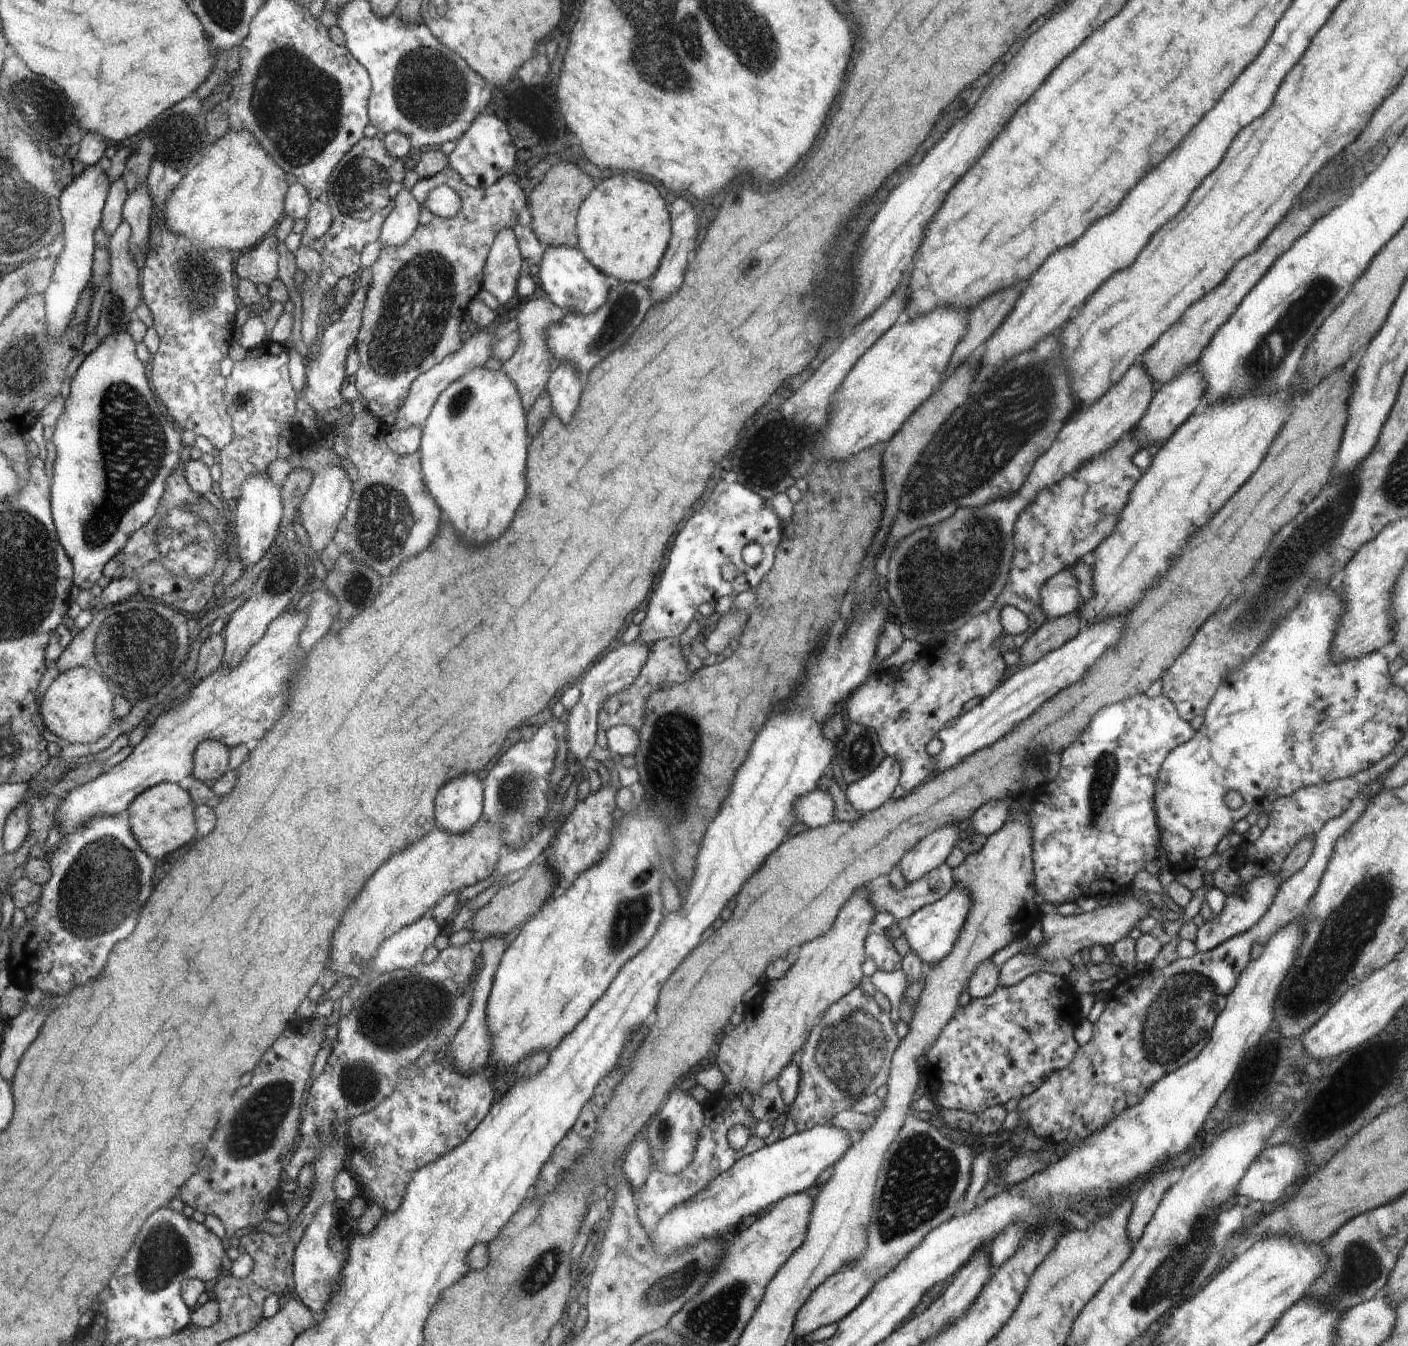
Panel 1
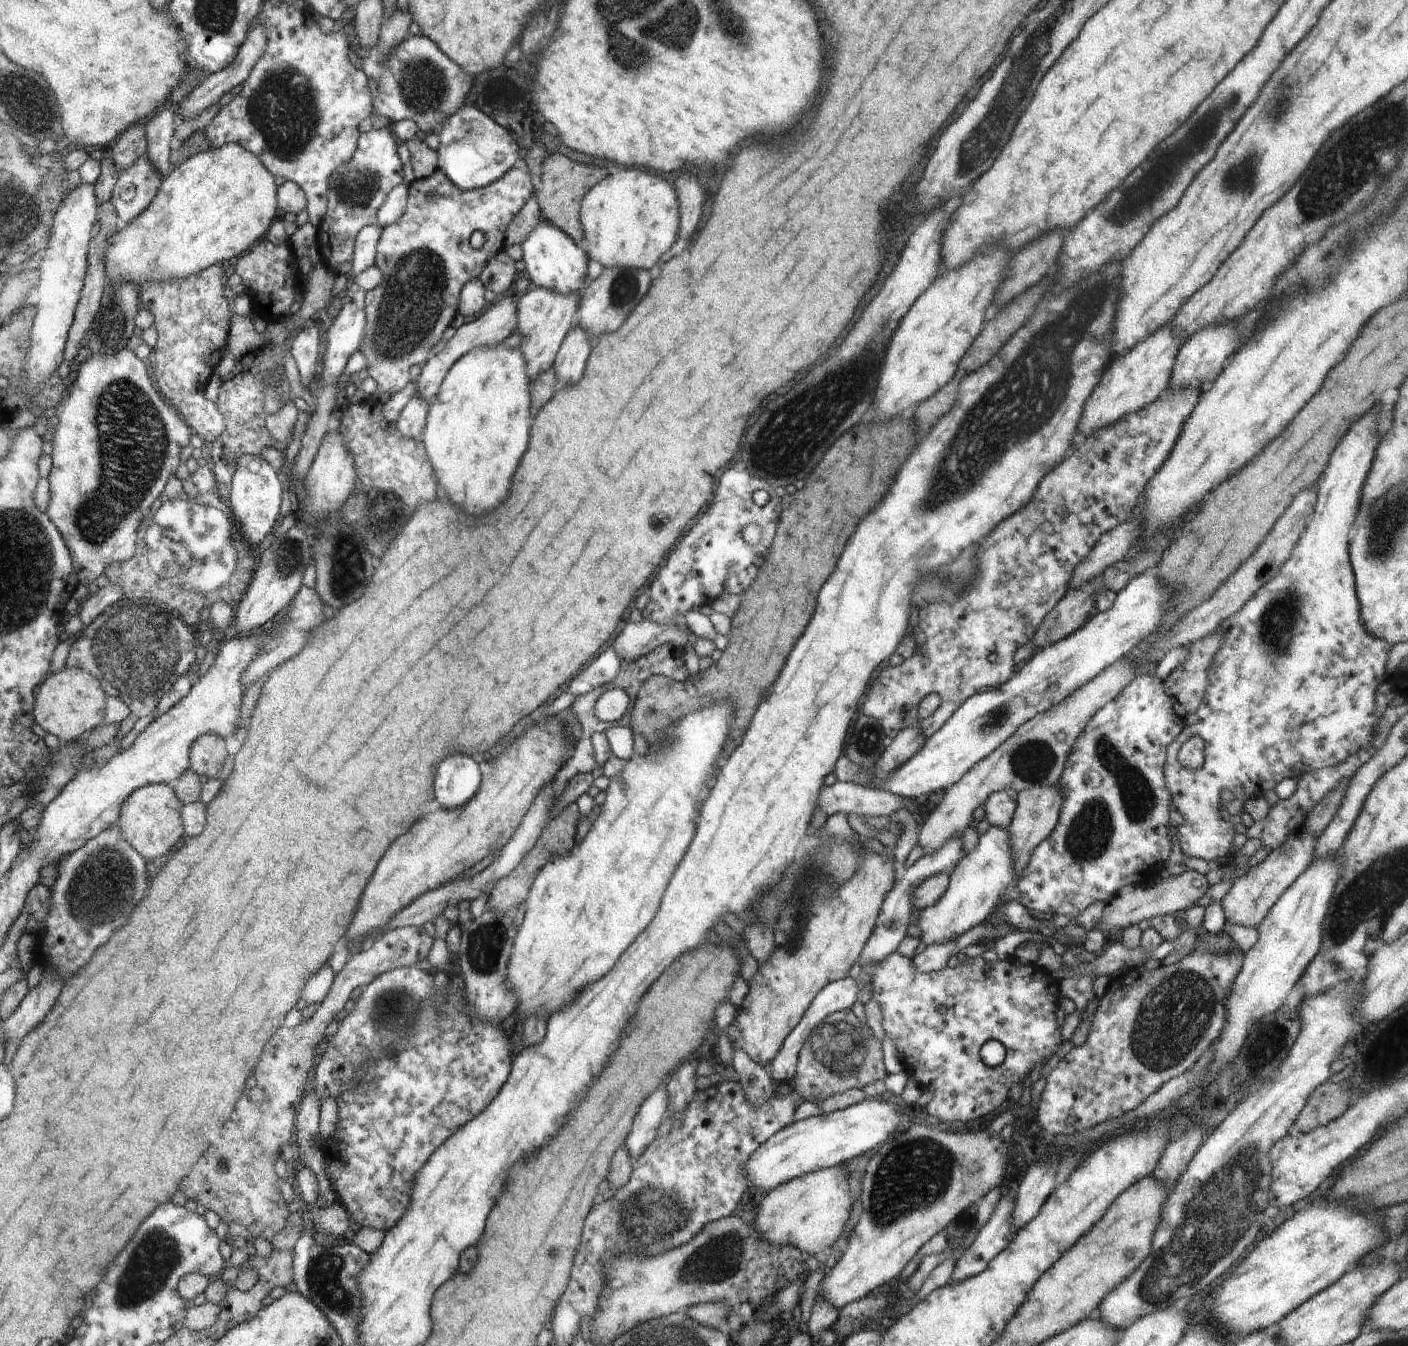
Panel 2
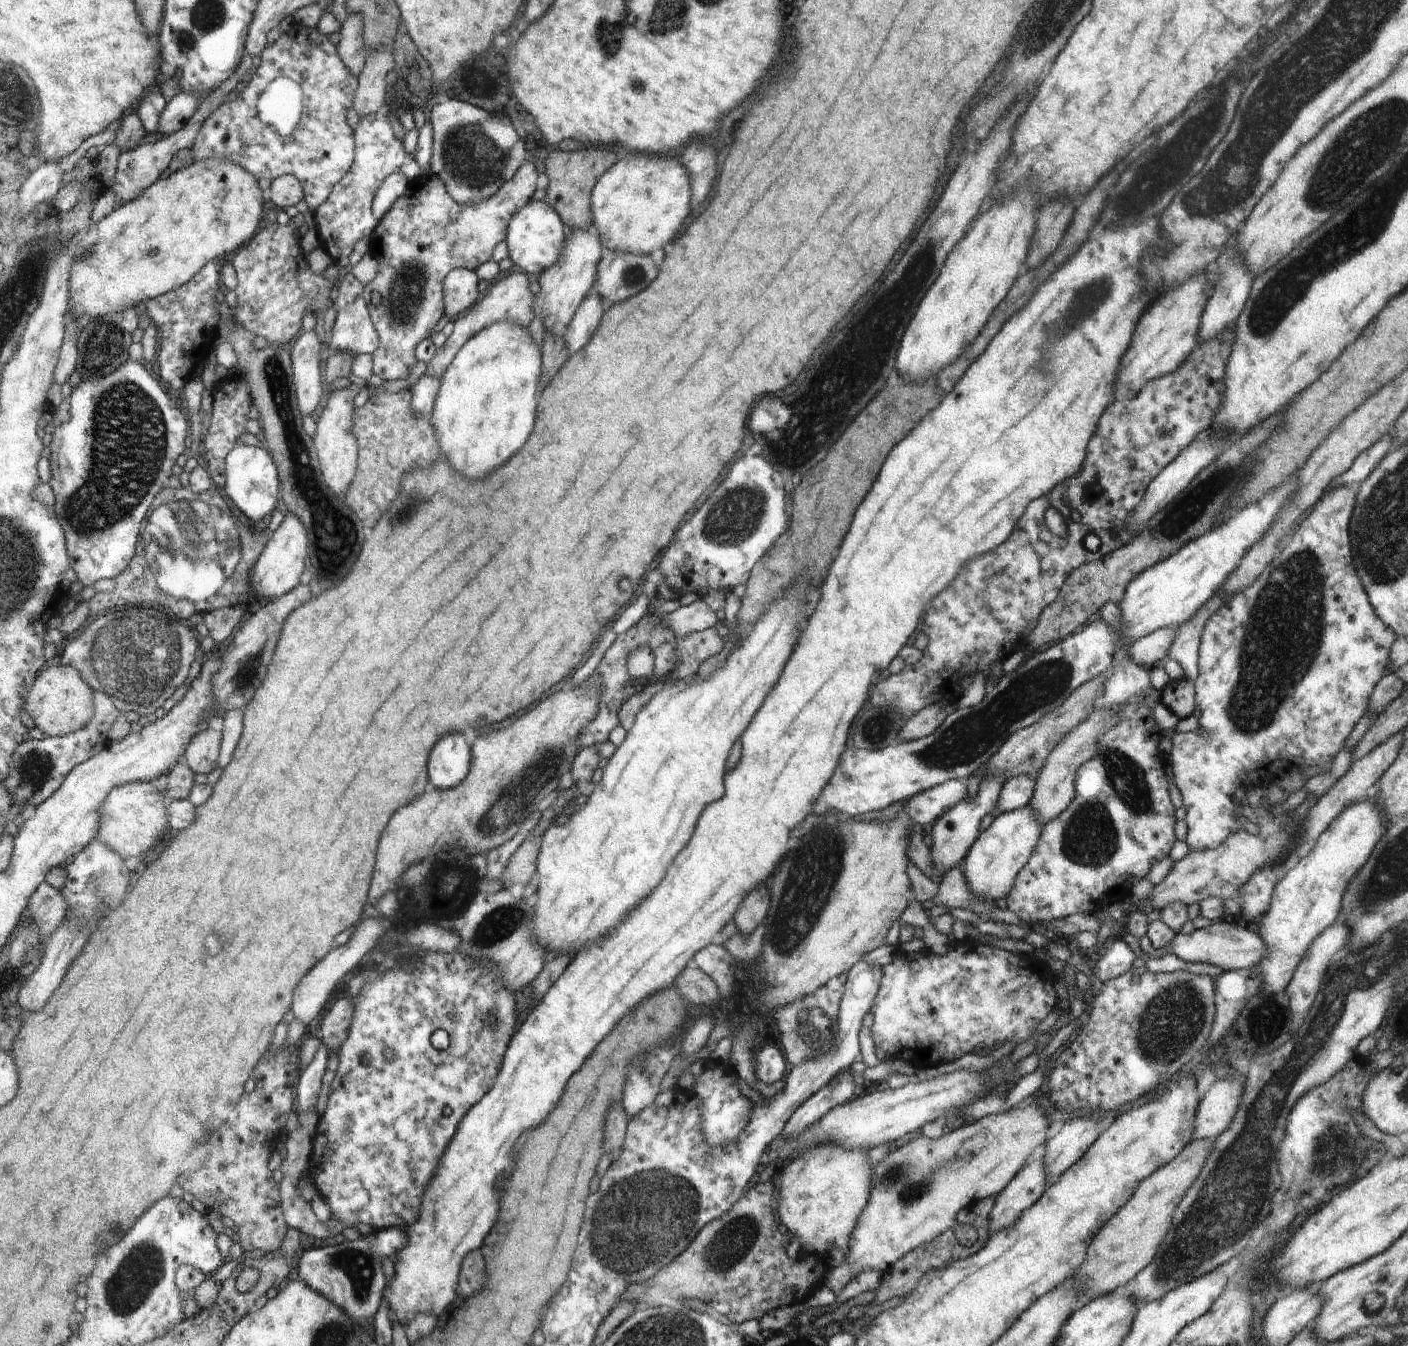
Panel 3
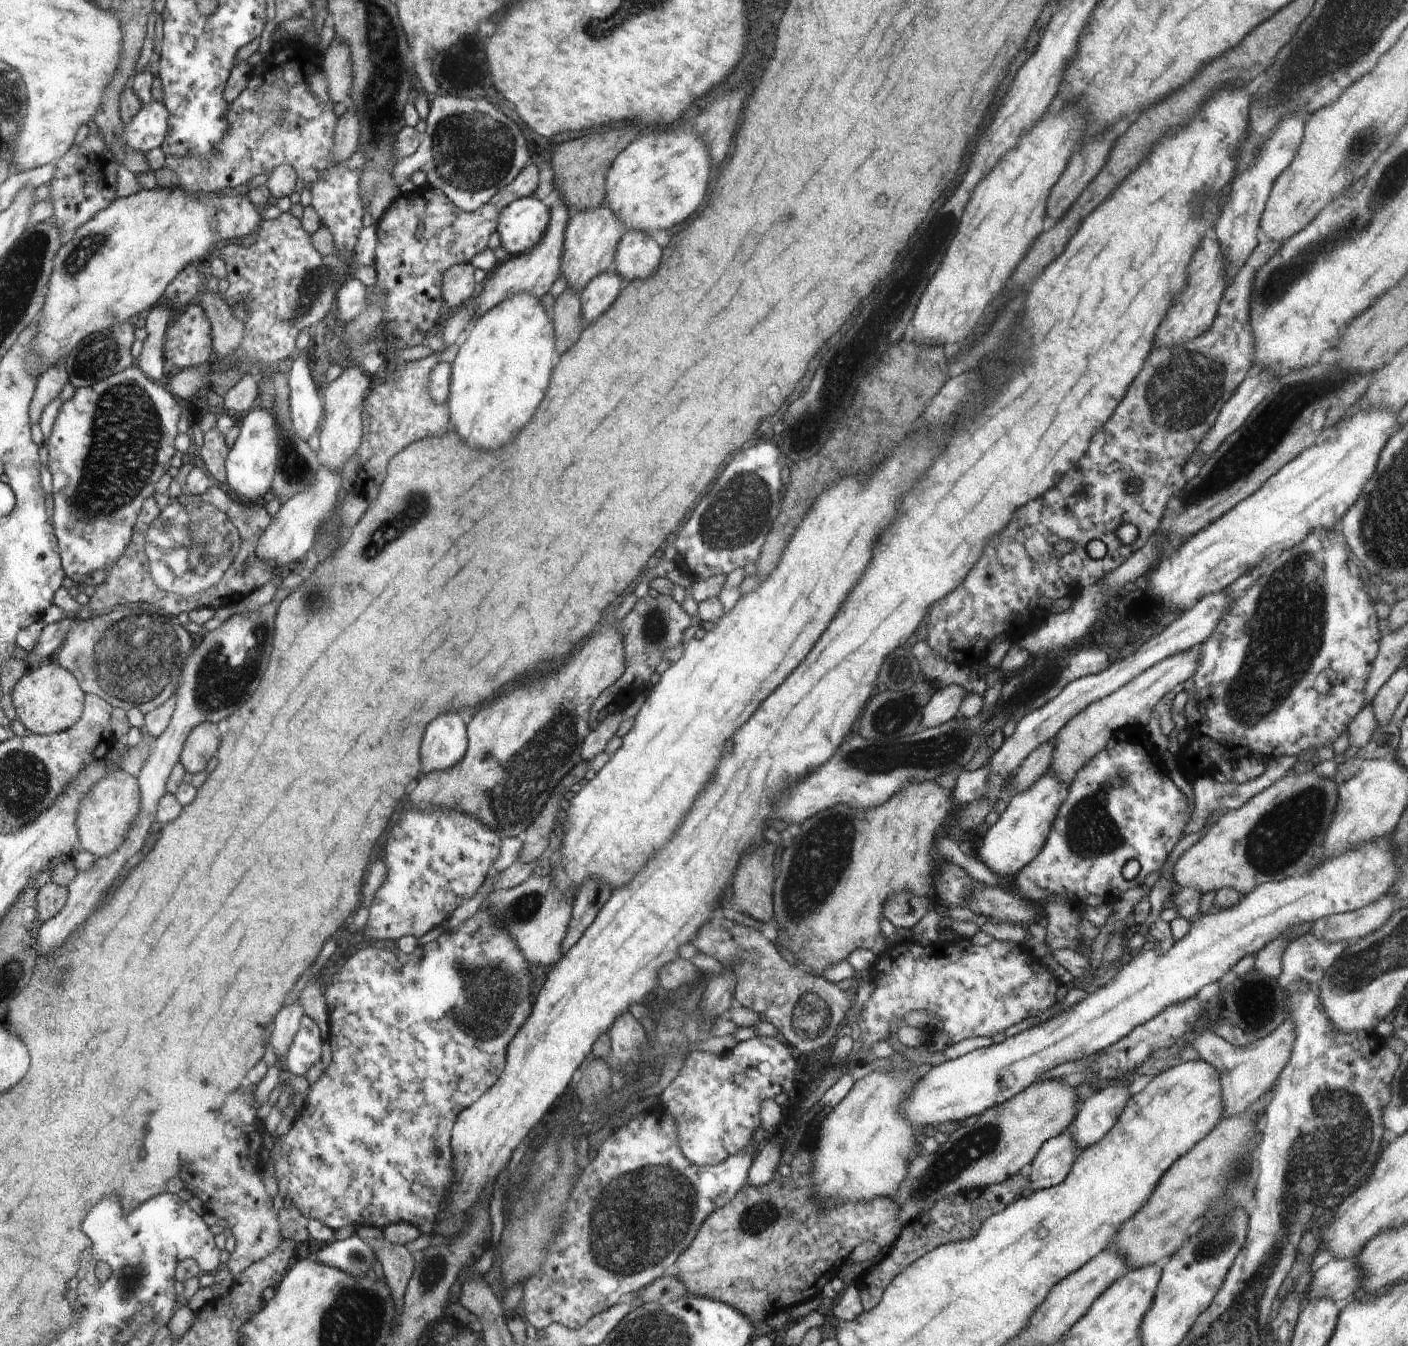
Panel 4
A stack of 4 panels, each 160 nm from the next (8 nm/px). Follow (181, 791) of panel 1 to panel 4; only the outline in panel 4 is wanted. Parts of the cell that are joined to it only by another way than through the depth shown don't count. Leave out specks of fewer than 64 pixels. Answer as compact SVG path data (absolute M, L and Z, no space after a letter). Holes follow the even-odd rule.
M120 769L98 781L81 802L77 817L79 844L78 849L91 852L97 858L109 857L117 852L127 840L131 825L141 812L141 791L137 778L132 778Z

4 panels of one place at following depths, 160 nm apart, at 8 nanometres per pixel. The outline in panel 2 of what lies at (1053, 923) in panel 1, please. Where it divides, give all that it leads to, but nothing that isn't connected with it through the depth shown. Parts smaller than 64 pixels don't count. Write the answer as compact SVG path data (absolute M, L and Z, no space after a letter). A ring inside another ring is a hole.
M1192 869L1185 870L1178 877L1172 876L1161 882L1149 882L1145 886L1134 885L1124 887L1110 902L1105 904L1102 916L1098 920L1097 927L1102 934L1120 935L1121 932L1132 925L1138 925L1141 920L1154 919L1155 916L1172 915L1178 910L1186 910L1194 905L1197 899L1204 896L1206 890L1210 888L1206 875L1202 875Z

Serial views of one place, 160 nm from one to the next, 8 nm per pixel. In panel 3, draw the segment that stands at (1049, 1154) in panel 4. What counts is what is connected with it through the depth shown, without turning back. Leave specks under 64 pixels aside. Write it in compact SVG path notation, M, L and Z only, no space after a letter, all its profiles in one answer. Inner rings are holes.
M1038 1145L1018 1174L996 1195L990 1211L988 1238L1011 1229L1020 1215L1048 1188L1043 1164L1045 1145Z

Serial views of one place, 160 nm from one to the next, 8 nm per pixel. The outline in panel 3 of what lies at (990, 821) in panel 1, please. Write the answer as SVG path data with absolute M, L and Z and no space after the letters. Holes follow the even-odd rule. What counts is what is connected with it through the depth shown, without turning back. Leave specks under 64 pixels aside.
M1026 775L1008 779L1001 786L997 800L1000 812L1020 810L1029 804L1035 787L1035 780Z

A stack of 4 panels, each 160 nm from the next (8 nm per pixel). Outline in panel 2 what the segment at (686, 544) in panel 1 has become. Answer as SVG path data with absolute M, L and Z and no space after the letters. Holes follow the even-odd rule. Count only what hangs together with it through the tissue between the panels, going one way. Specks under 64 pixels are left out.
M726 470L718 484L712 504L678 544L678 550L670 554L666 566L659 570L656 580L650 584L650 600L641 612L644 619L661 625L674 625L676 618L688 613L692 606L710 605L724 593L742 595L758 576L775 537L782 498L776 495L773 486L751 477L744 470ZM756 490L764 490L770 495L764 506L759 506L752 499ZM754 523L762 527L762 538L758 544L751 546L742 538L742 528Z

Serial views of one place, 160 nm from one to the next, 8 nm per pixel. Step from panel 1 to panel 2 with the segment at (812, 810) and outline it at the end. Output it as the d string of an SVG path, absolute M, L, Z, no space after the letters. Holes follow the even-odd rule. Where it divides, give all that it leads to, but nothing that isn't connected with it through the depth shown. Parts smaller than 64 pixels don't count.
M837 781L831 786L824 785L818 793L817 806L822 809L824 814L830 818L836 812L842 814L857 814L868 816L889 816L896 812L901 806L904 806L912 814L920 814L924 812L923 802L914 802L914 800L907 800L900 798L890 791L884 791L880 788L865 787L864 785L857 785L854 783L847 783L844 781Z

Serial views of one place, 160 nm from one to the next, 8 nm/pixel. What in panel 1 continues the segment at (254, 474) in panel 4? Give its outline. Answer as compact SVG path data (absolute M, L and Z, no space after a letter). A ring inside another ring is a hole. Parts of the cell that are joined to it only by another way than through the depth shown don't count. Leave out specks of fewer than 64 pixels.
M266 472L257 477L248 477L241 486L238 506L230 515L238 539L238 554L246 569L252 568L263 559L262 556L278 534L278 524L283 519L280 489Z

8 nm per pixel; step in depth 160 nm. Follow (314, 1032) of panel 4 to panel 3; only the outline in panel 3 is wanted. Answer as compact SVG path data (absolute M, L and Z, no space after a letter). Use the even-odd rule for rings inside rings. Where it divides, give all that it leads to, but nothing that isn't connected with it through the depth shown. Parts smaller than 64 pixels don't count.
M319 1045L312 1062L304 1066L299 1076L297 1086L297 1105L299 1113L307 1109L314 1111L318 1102L318 1093L322 1084L322 1076L326 1072L326 1062L329 1054L325 1045Z

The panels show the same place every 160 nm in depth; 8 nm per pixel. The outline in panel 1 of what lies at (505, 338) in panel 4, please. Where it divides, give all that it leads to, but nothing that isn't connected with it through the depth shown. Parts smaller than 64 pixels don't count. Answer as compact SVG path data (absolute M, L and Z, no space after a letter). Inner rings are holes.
M484 367L472 369L460 381L453 382L437 398L432 412L421 426L421 473L424 475L430 494L438 498L442 506L442 516L458 530L464 542L482 546L498 540L510 526L514 510L526 498L526 448L528 448L528 428L526 428L525 407L517 387L501 370L487 370Z

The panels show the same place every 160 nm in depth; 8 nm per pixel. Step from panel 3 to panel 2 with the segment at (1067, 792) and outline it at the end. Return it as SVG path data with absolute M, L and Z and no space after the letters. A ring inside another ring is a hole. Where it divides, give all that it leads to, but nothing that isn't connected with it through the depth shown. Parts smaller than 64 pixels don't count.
M1059 784L1054 787L1024 789L1019 793L1017 807L1013 814L1010 824L1007 826L1009 831L1009 843L1011 857L1013 860L1013 874L1016 876L1018 888L1019 876L1029 864L1034 849L1052 834L1058 824L1062 795L1059 791Z

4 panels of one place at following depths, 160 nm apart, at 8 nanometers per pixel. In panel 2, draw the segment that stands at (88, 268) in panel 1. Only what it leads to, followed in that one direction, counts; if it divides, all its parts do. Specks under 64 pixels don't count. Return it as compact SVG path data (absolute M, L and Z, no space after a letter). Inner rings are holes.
M82 181L78 187L67 194L64 202L57 210L52 226L51 240L49 246L42 251L42 260L39 263L39 281L33 291L32 303L37 308L32 328L31 348L27 354L27 373L31 384L31 392L38 392L40 386L45 384L46 378L58 372L58 366L64 358L65 345L68 344L69 330L73 326L73 318L76 316L77 305L81 300L81 293L84 290L84 282L88 276L89 266L89 245L93 237L90 234L92 226L98 221L100 215L100 204L98 194L95 193L95 186L92 183Z

